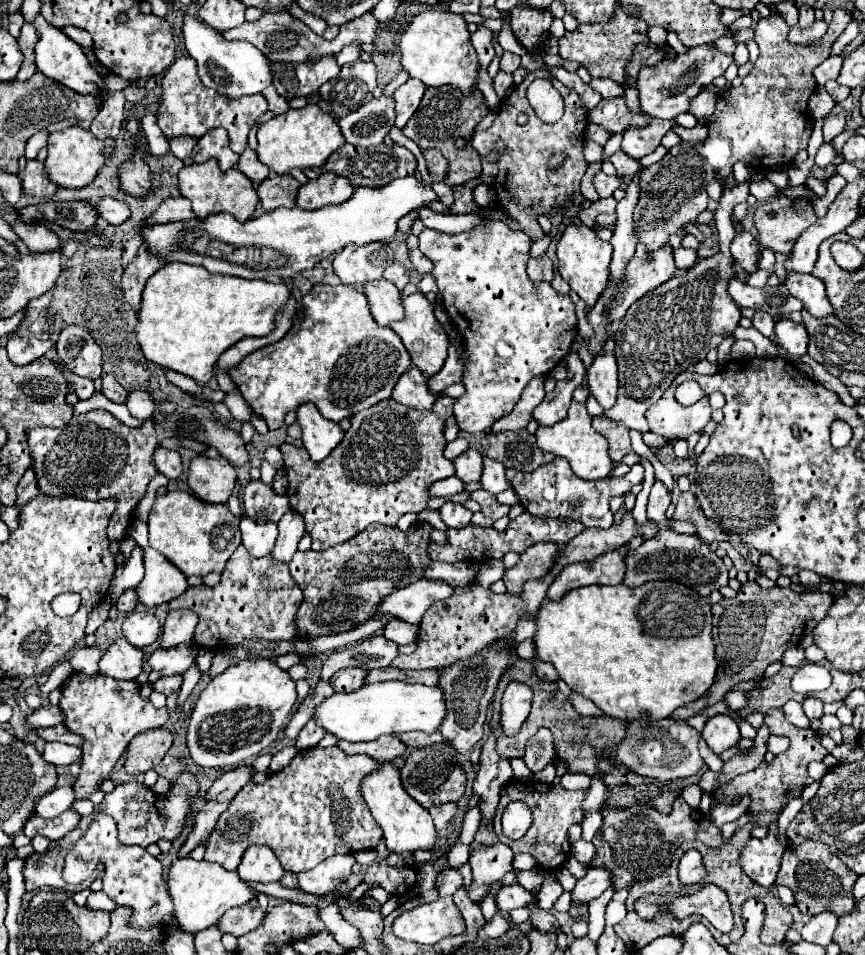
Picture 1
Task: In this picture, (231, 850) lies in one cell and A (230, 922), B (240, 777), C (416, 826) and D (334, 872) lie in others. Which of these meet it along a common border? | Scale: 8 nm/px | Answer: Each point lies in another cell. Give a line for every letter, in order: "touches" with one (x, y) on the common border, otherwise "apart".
A: apart
B: touches (238, 791)
C: touches (366, 802)
D: touches (325, 859)

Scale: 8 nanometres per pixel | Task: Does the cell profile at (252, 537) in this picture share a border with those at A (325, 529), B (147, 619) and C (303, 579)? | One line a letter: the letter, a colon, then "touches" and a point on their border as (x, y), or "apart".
A: apart
B: apart
C: apart

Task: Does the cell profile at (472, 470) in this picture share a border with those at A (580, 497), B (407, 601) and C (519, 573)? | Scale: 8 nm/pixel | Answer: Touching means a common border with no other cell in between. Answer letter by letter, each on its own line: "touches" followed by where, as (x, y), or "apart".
A: apart
B: apart
C: apart

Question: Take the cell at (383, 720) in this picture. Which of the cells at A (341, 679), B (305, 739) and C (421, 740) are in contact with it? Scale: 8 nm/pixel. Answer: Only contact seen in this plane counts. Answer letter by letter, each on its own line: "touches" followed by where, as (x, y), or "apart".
A: touches (349, 692)
B: touches (320, 724)
C: touches (419, 731)

